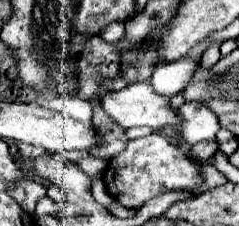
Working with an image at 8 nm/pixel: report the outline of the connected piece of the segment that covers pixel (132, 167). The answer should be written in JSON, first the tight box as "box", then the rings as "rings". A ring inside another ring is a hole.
{"box":[103,134,201,208],"rings":[[[149,134],[137,140],[129,140],[127,148],[109,160],[103,182],[113,198],[127,208],[139,208],[143,202],[167,190],[195,190],[201,184],[199,164],[191,160],[187,152],[169,142],[161,134]]]}

